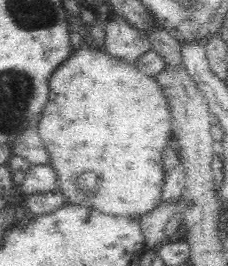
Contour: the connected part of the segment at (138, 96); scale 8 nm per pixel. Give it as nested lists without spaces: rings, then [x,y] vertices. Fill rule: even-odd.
[[[89,43],[86,46],[76,48],[50,76],[49,80],[49,100],[42,112],[40,122],[35,124],[39,131],[42,141],[48,155],[50,156],[50,166],[56,171],[57,184],[59,191],[66,197],[68,204],[80,204],[86,208],[92,208],[102,214],[108,216],[122,216],[139,218],[154,210],[160,204],[160,196],[162,196],[162,186],[165,180],[165,164],[162,156],[167,148],[170,139],[172,112],[169,108],[170,100],[166,99],[166,95],[162,93],[162,89],[158,87],[158,82],[151,76],[146,76],[135,64],[130,64],[121,58],[114,58],[108,54],[102,47]]]

